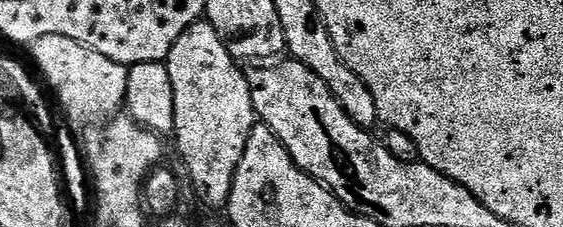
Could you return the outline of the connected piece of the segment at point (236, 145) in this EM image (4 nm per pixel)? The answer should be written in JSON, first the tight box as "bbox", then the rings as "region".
{"bbox":[165,18,257,209],"region":[[[200,18],[169,50],[165,65],[173,86],[175,148],[198,192],[198,199],[222,209],[233,190],[237,166],[245,154],[249,134],[257,123],[247,72],[227,49],[227,40]]]}

